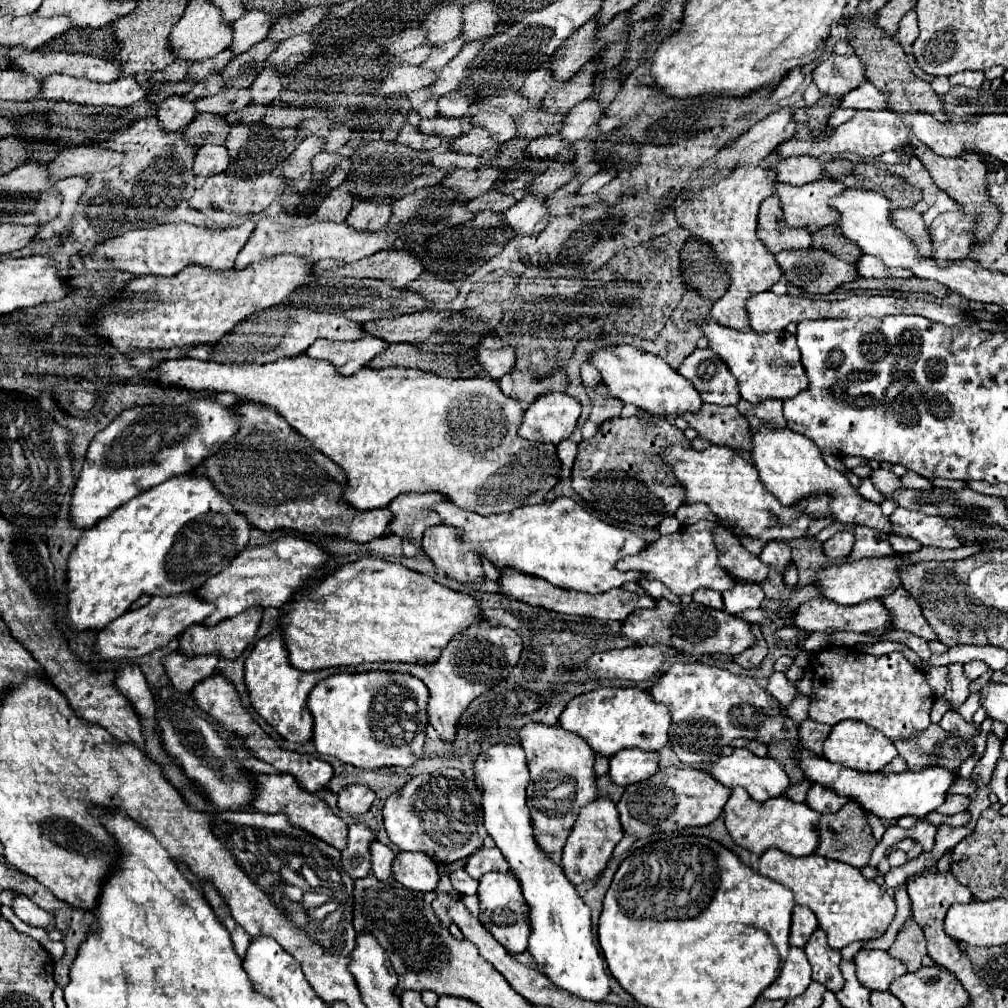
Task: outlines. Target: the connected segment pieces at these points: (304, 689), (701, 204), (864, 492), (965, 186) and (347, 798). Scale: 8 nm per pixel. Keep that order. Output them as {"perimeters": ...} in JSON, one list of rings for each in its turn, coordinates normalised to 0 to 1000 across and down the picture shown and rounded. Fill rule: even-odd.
{"perimeters":[[[[273,625],[271,629],[259,633],[243,655],[243,681],[251,704],[259,712],[263,712],[263,716],[269,718],[279,732],[293,738],[303,738],[309,734],[311,710],[305,704],[305,690],[318,673],[324,673],[328,669],[334,669],[334,665],[316,665],[316,667],[293,665],[285,655],[279,625]]],[[[755,163],[749,167],[735,165],[735,167],[729,167],[727,171],[723,171],[723,175],[715,177],[709,185],[697,187],[697,190],[691,196],[688,196],[686,200],[680,200],[670,206],[670,214],[672,214],[674,224],[682,226],[691,238],[703,242],[707,246],[707,252],[711,252],[711,258],[719,264],[719,270],[723,274],[723,286],[717,292],[717,296],[707,302],[705,313],[711,319],[715,319],[717,323],[727,325],[727,327],[735,327],[735,329],[745,327],[741,313],[739,313],[739,296],[765,288],[765,284],[775,276],[775,266],[771,266],[767,252],[763,252],[763,248],[757,246],[757,242],[751,238],[751,206],[753,206],[755,198],[759,198],[761,194],[767,192],[767,185],[769,185],[767,171],[763,171]]],[[[856,474],[856,476],[854,476],[854,480],[852,480],[852,488],[854,488],[854,492],[858,492],[860,496],[866,496],[866,498],[870,498],[870,500],[876,498],[874,490],[868,486],[868,482],[864,480],[862,474]]],[[[904,135],[904,149],[906,153],[916,161],[916,165],[920,167],[920,171],[924,173],[926,181],[939,190],[945,198],[949,198],[959,210],[965,210],[969,214],[969,224],[967,224],[967,234],[969,236],[977,236],[981,234],[981,230],[985,230],[989,218],[993,216],[993,212],[989,210],[989,206],[985,206],[979,198],[979,167],[973,161],[973,157],[965,151],[957,151],[951,157],[938,157],[928,153],[924,147],[920,147],[914,139],[910,139],[908,135]]],[[[358,778],[342,780],[334,788],[334,800],[336,800],[336,804],[340,804],[346,810],[362,808],[368,802],[370,794],[372,794],[372,786],[368,782],[364,782],[364,780],[358,780]]]]}

